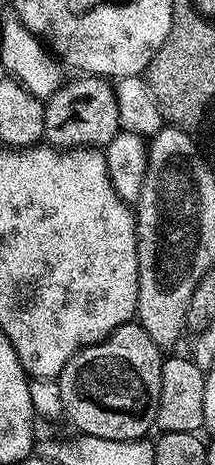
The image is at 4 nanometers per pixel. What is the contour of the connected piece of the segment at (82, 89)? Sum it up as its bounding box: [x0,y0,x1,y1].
[43,75,121,149]

